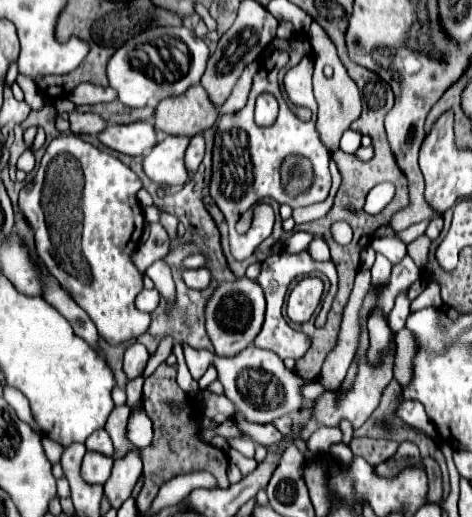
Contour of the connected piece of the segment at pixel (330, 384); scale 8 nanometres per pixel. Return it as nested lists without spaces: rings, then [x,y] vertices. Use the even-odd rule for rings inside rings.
[[[359,270],[355,278],[353,292],[349,296],[347,306],[343,308],[343,320],[337,336],[335,348],[327,354],[321,374],[319,374],[319,384],[323,384],[325,390],[337,390],[341,382],[345,380],[345,374],[349,370],[349,364],[355,354],[355,344],[359,338],[359,308],[363,302],[363,296],[371,284],[371,274],[369,270]]]

